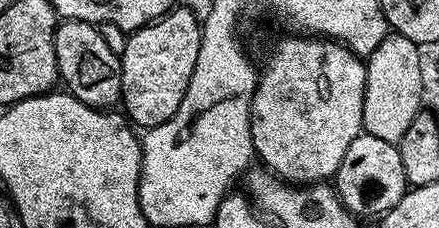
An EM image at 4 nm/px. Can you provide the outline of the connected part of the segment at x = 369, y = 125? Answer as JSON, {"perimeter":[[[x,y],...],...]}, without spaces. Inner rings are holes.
{"perimeter":[[[398,32],[387,34],[366,59],[363,130],[374,137],[398,144],[416,113],[422,109],[421,48]]]}

